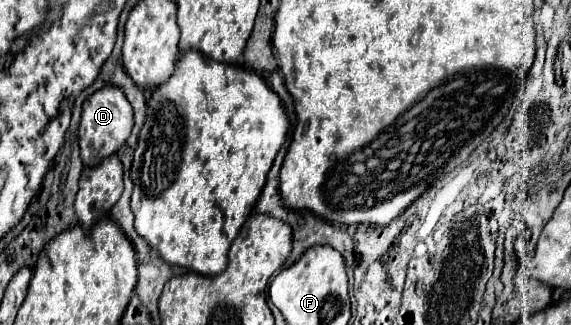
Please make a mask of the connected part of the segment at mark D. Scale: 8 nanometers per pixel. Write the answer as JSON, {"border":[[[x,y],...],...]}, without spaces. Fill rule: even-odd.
{"border":[[[106,85],[100,91],[92,93],[82,105],[82,121],[80,121],[80,129],[78,129],[78,141],[80,141],[84,165],[92,167],[100,159],[116,153],[126,143],[126,139],[130,137],[132,125],[134,125],[132,107],[130,107],[128,99],[124,99],[124,93],[120,91],[120,87]],[[92,149],[98,151],[94,157],[92,157]]]}

